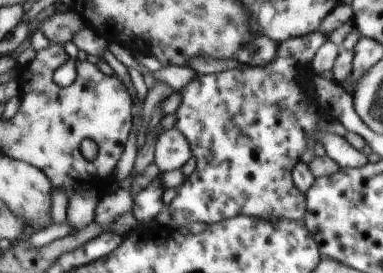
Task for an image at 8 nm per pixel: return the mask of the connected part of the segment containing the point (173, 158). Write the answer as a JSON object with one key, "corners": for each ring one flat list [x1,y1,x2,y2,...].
{"corners":[[173,127,159,135,156,142,154,163,161,172,181,169,190,158,192,152,184,134]]}

